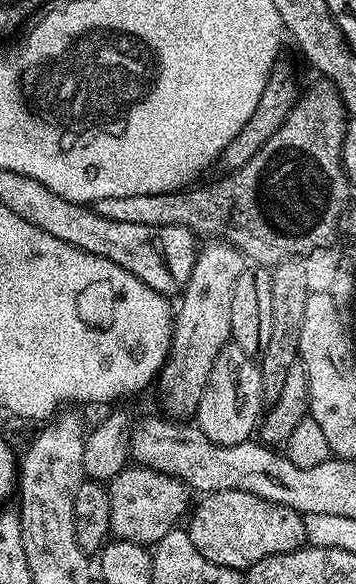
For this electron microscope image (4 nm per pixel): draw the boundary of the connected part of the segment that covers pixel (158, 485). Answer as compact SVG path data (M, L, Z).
M125 466L107 485L110 498L111 535L118 540L154 546L177 527L180 515L190 508L190 489L183 480L156 468Z

